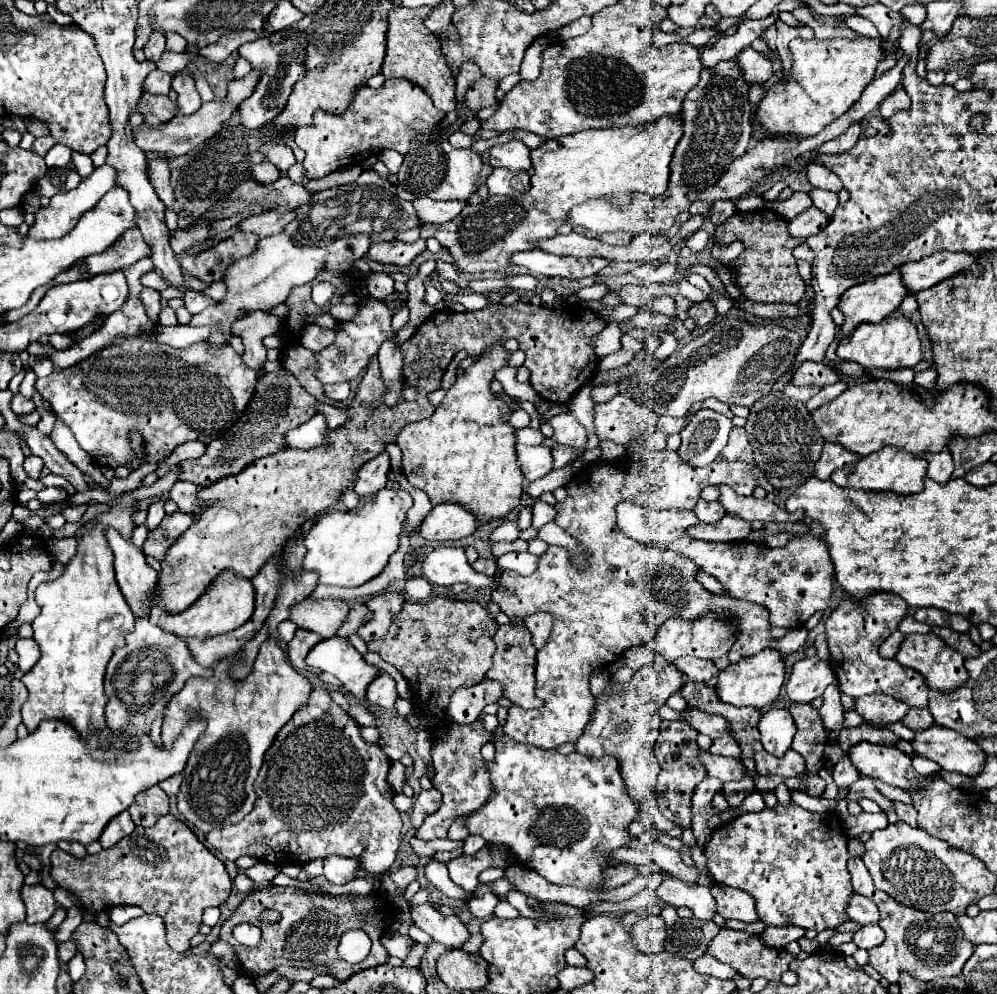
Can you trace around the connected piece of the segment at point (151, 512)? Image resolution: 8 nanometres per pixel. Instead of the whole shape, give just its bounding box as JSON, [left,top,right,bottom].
[146,501,166,529]

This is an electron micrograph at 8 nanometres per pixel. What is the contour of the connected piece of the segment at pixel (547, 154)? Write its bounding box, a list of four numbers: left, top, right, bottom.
[420,117,682,275]

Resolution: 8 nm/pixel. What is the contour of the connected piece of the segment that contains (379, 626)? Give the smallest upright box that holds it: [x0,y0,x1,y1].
[358,593,404,641]

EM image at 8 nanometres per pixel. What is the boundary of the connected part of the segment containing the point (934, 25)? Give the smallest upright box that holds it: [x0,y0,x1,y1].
[920,1,960,39]

